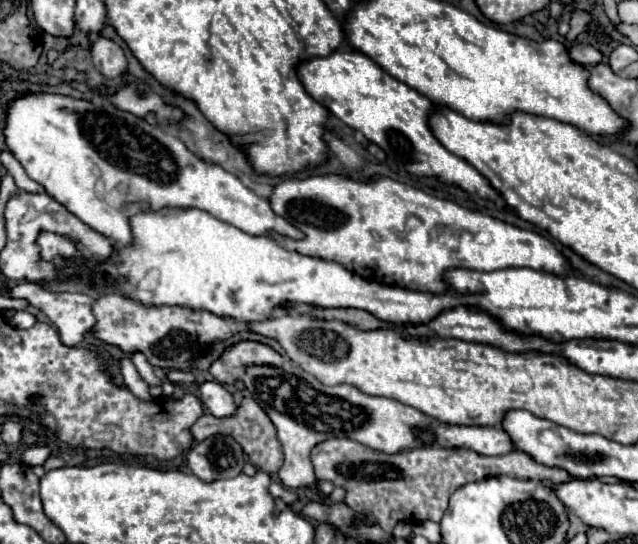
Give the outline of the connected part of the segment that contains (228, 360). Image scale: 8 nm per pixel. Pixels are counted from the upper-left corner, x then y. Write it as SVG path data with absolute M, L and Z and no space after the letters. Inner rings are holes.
M240 340L218 356L210 364L210 374L214 380L222 384L232 384L238 378L244 376L244 368L252 364L270 364L270 366L282 366L282 356L270 348L268 344L262 342L252 342L252 340Z

